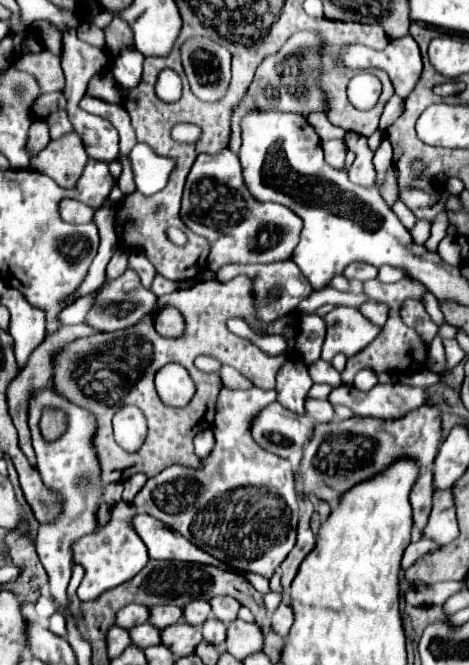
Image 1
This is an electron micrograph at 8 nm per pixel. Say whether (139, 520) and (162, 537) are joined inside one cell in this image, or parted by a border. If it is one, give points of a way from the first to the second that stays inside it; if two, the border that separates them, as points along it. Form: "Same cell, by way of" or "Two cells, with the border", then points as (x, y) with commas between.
Same cell, by way of (147, 535)

